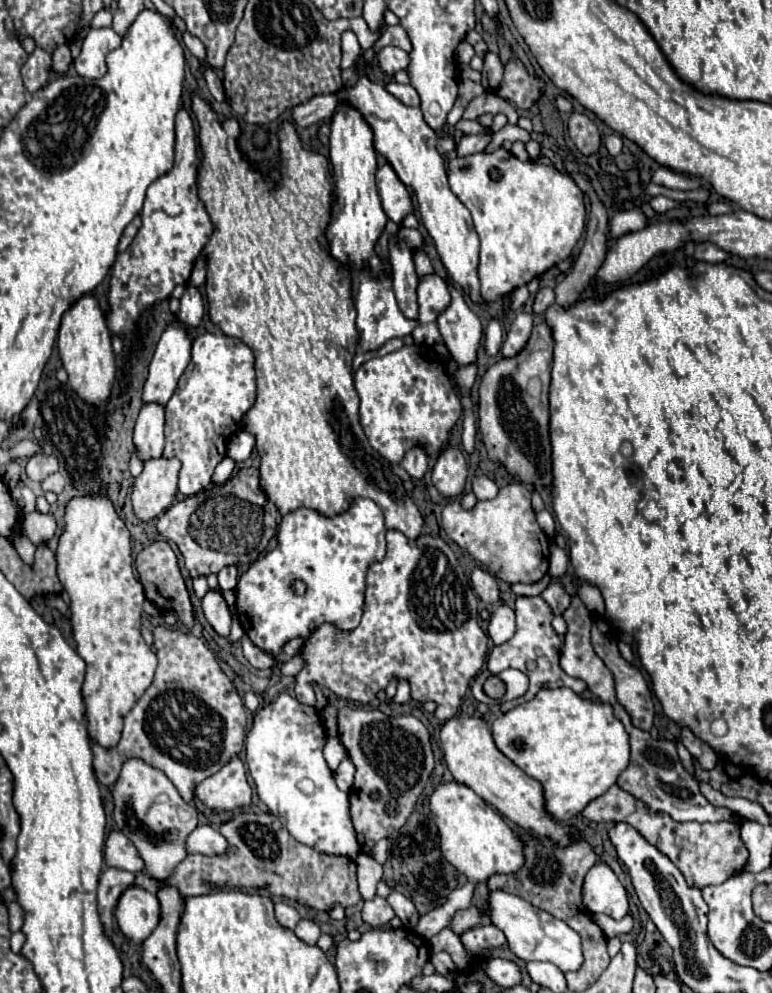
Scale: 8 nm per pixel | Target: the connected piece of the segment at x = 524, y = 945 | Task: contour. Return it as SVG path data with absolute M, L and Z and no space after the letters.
M494 890L486 898L488 902L488 916L498 926L510 946L510 952L518 956L520 960L542 960L556 964L562 972L578 970L582 966L582 948L580 948L580 936L566 926L562 920L546 914L544 910L532 906L530 902L522 900L520 896L508 894L504 890Z

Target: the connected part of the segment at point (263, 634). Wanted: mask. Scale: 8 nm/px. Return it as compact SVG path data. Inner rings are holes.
M356 498L350 508L332 518L310 510L298 508L286 514L278 530L278 546L266 556L250 564L250 568L238 578L234 588L236 594L236 616L251 641L266 654L278 656L292 638L304 638L308 642L310 634L318 630L324 622L334 624L342 632L352 632L364 612L364 592L366 592L366 570L374 562L382 562L386 556L386 526L382 510L370 498ZM302 580L308 590L304 596L292 592L292 584Z

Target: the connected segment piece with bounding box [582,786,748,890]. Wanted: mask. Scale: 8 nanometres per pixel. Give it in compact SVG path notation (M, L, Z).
M612 786L606 794L592 800L584 810L582 816L586 816L592 822L628 822L632 824L650 844L658 846L662 854L666 854L678 870L684 874L688 886L694 886L702 890L708 884L722 884L730 876L742 872L748 850L740 840L740 826L732 822L674 822L668 814L652 812L646 808L640 800L632 798L628 792L620 790L618 786Z

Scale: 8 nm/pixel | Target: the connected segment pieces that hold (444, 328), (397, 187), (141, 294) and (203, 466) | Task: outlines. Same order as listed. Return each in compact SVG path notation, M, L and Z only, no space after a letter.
M450 286L452 304L438 316L438 328L452 360L458 366L470 366L478 360L484 330L478 316L466 306L462 292Z
M384 164L382 168L378 168L376 188L378 188L386 216L394 224L400 226L402 220L414 212L414 208L412 208L412 200L410 200L406 186L400 182L400 178L396 176L396 172L392 170L390 164Z
M180 110L176 116L175 135L174 168L148 188L140 212L142 226L128 250L118 254L110 272L110 314L106 322L110 332L118 338L130 334L138 324L138 318L144 312L154 310L162 298L168 300L178 284L188 284L192 266L212 234L210 216L196 192L196 168L200 161L196 154L194 126L186 110Z
M200 334L192 342L192 360L184 370L174 396L166 406L166 458L178 458L182 462L178 492L186 498L202 492L214 474L214 468L226 456L226 446L232 434L236 434L242 426L242 418L254 406L256 400L256 374L254 374L254 356L252 350L238 338L218 336L218 334Z

